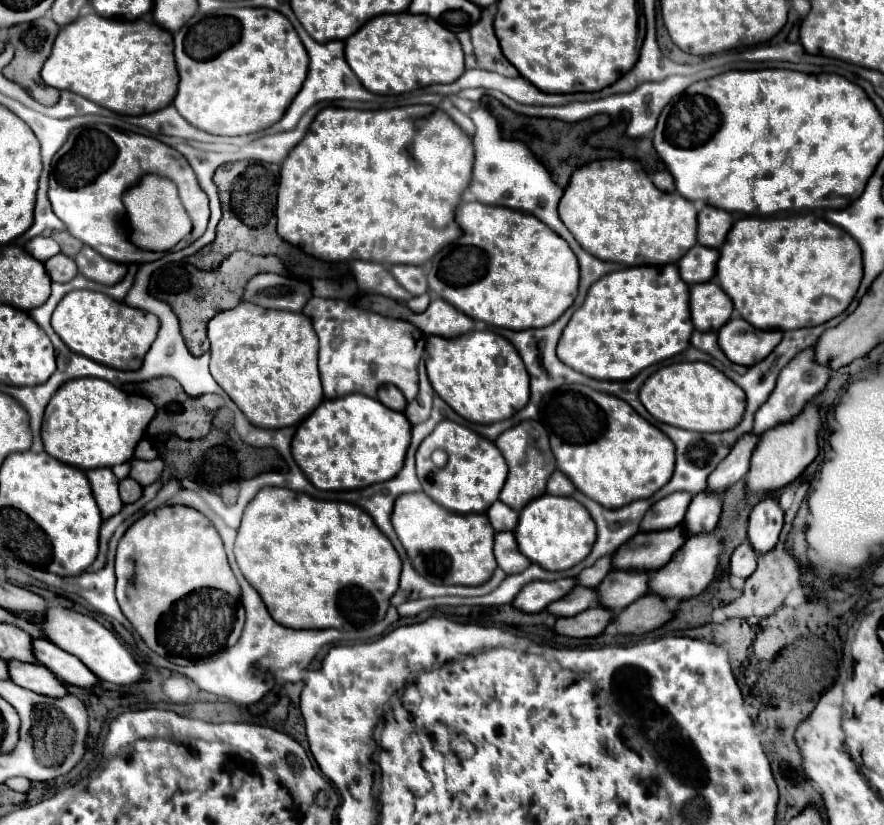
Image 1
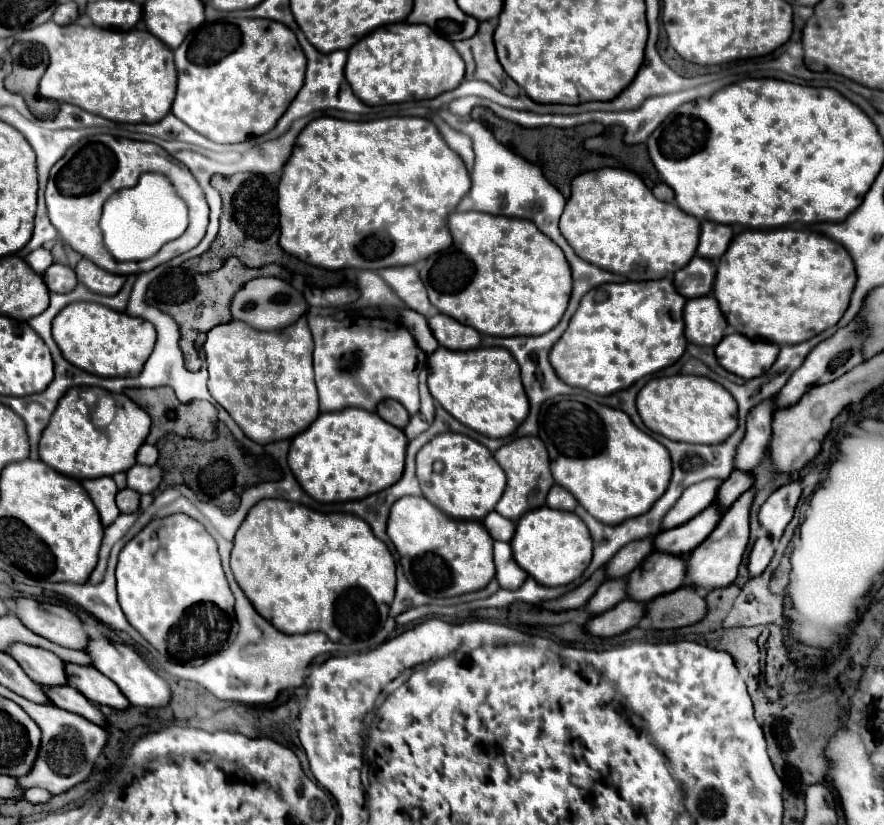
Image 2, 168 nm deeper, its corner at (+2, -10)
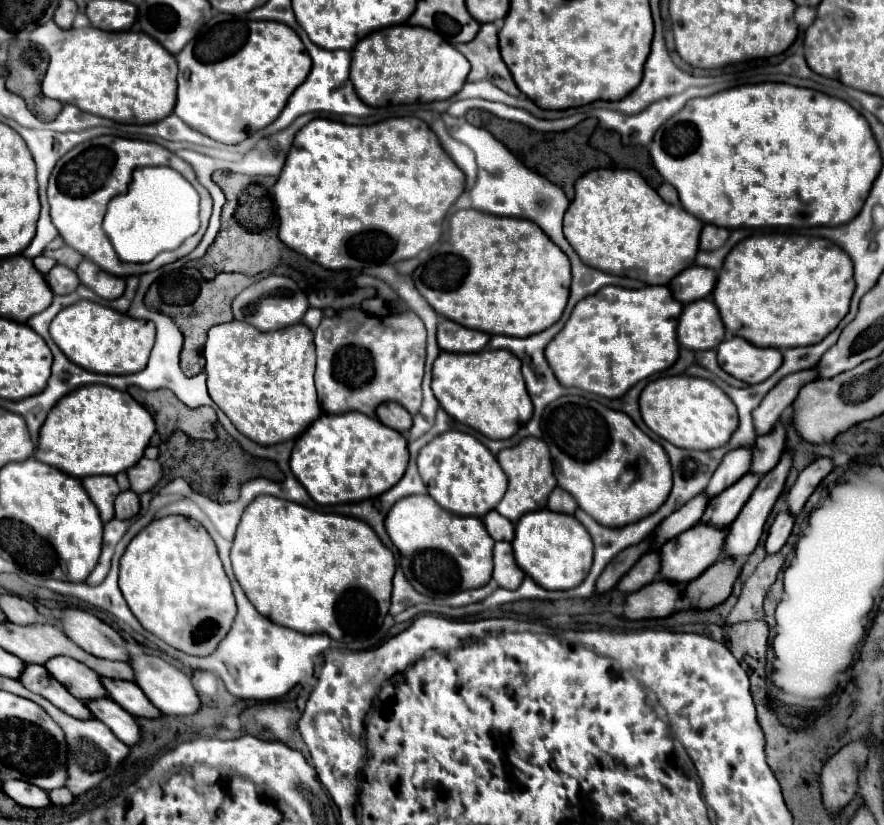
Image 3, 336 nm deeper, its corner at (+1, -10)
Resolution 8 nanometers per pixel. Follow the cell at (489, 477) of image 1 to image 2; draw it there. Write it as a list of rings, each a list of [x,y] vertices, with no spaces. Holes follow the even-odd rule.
[[[444,432],[434,436],[416,454],[416,476],[420,480],[422,496],[436,508],[440,508],[446,516],[458,520],[482,520],[494,510],[506,488],[506,476],[494,460],[492,452],[476,440],[456,432]],[[435,462],[444,462],[442,472],[433,470]]]

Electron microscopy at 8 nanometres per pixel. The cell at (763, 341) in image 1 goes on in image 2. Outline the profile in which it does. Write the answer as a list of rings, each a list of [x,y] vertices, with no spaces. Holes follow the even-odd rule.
[[[738,332],[724,336],[722,342],[716,346],[720,366],[746,380],[766,372],[766,368],[774,364],[778,352],[780,352],[778,344],[750,340]]]

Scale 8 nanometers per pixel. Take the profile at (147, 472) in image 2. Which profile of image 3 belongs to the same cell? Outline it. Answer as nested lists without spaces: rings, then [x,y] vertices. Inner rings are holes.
[[[141,458],[133,468],[127,470],[129,482],[131,482],[131,490],[135,494],[143,494],[147,490],[151,490],[159,478],[161,478],[161,464],[157,460],[149,460],[149,458]]]

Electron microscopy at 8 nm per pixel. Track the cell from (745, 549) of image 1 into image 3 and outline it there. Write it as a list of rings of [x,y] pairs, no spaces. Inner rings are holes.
[[[785,510],[785,512],[777,514],[775,522],[773,522],[771,528],[769,528],[769,536],[767,536],[767,542],[765,542],[767,554],[779,552],[779,548],[787,542],[787,538],[789,538],[793,526],[795,526],[795,516],[793,516],[791,512]]]

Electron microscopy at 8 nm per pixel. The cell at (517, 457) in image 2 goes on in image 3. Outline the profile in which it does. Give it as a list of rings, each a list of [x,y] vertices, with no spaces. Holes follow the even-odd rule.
[[[525,438],[513,448],[505,448],[497,454],[497,462],[503,468],[503,472],[509,478],[509,488],[503,500],[497,504],[497,512],[511,522],[517,522],[523,514],[533,512],[533,510],[543,510],[547,506],[547,498],[557,486],[557,480],[553,476],[553,464],[549,456],[549,448],[543,440],[539,438]]]

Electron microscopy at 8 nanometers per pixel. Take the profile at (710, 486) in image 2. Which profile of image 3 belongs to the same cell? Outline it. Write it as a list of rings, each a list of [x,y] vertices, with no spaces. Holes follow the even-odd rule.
[[[739,446],[727,452],[723,462],[715,470],[709,486],[705,488],[705,494],[713,498],[721,494],[725,488],[729,488],[731,484],[735,484],[735,480],[739,480],[745,472],[749,472],[751,460],[753,460],[753,446]]]

